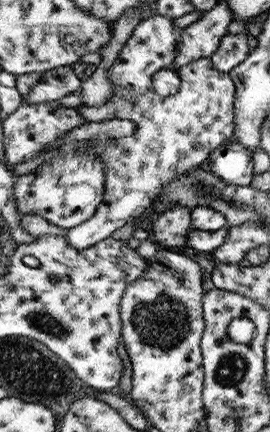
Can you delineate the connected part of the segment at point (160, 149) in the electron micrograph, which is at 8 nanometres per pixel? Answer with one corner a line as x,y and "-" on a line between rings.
199,57
179,68
182,83
179,90
168,97
161,97
151,88
141,96
124,94
121,88
111,101
97,108
81,103
77,108
89,121
104,121
107,119
127,119
136,124
136,130
129,137
119,140
103,140
97,146
101,149
101,159
105,166
104,203
101,204
96,215
75,228
68,229
65,238
78,249
92,247
102,240
111,237
119,228
140,218
153,203
160,192
175,179
183,177
185,173
195,171
197,167
207,163
212,153
228,141
236,130
235,100
236,83
231,73
221,72
212,67
209,57

